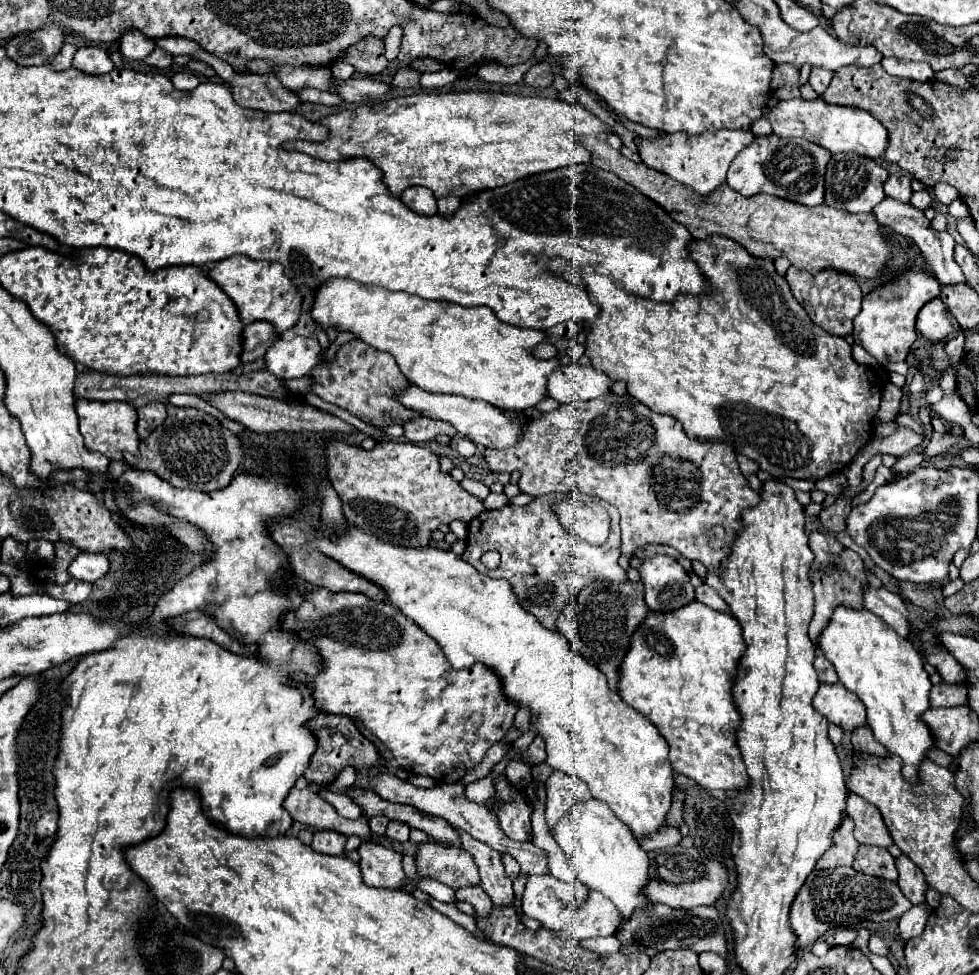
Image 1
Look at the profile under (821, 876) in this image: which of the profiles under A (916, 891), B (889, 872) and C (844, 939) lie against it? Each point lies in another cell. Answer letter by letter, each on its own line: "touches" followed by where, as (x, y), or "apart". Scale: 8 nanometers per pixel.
A: touches (903, 894)
B: touches (873, 876)
C: touches (840, 927)

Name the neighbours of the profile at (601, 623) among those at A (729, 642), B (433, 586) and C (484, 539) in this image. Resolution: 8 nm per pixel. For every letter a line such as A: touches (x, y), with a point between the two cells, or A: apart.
A: touches (628, 651)
B: touches (588, 661)
C: touches (581, 591)

